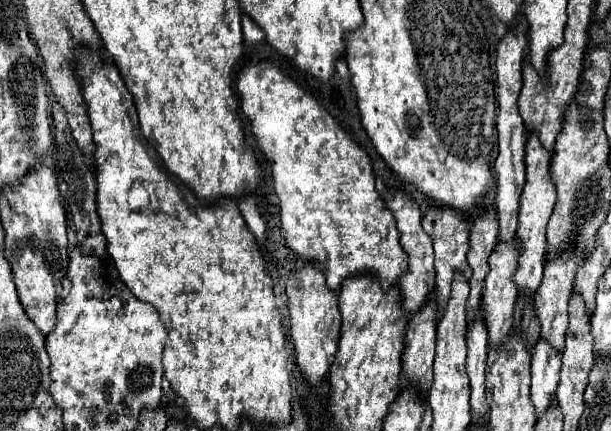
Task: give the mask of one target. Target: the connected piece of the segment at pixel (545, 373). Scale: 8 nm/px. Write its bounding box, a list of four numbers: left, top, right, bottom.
[532,341,562,415]

